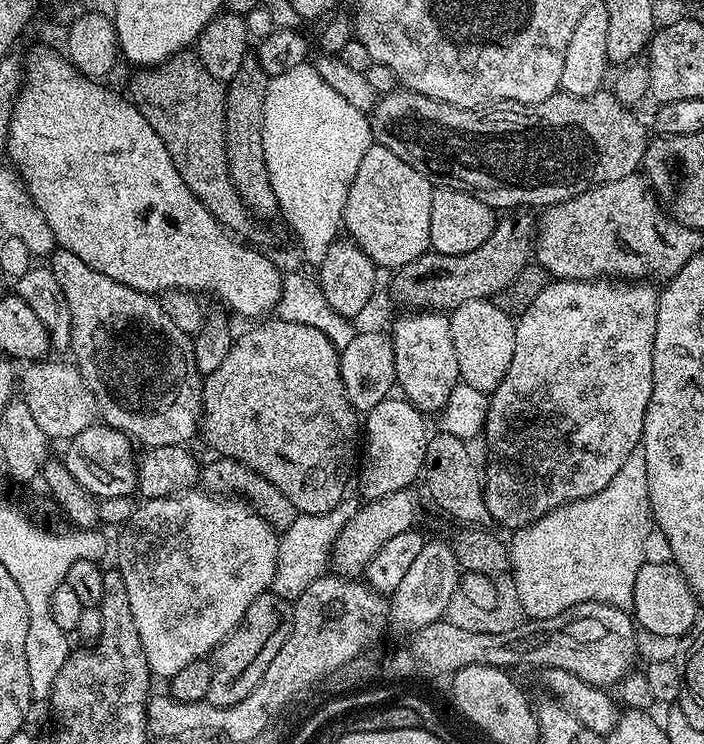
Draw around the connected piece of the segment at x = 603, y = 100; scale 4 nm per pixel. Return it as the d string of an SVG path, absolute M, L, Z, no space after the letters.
M395 90L381 95L370 113L372 139L398 154L402 162L414 166L433 185L457 188L477 196L494 210L500 208L537 208L543 210L561 204L589 186L618 182L641 167L650 136L636 121L635 111L621 104L611 91L601 90L593 96L557 94L537 104L488 106L483 110L455 108L441 100L417 92Z

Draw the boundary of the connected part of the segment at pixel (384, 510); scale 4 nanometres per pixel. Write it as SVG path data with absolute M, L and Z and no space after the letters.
M415 487L403 488L400 492L386 494L377 500L361 503L352 518L345 524L345 528L333 542L330 568L337 576L345 578L363 577L369 562L394 538L403 532L413 531L417 527L416 519L420 516L420 496Z

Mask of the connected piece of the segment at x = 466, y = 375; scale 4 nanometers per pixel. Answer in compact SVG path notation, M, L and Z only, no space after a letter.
M475 300L453 308L450 313L450 338L454 338L454 354L458 354L458 370L463 383L485 394L492 393L506 378L510 358L514 358L513 317L508 316L492 300Z

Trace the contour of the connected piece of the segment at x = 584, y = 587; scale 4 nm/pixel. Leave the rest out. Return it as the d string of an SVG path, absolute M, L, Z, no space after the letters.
M643 445L635 447L630 457L622 462L622 467L614 474L608 487L591 495L563 504L548 512L530 527L513 531L509 539L510 576L514 578L514 590L524 616L531 620L554 617L565 612L570 606L594 601L629 609L633 602L634 582L642 565L647 561L646 544L650 532L654 530L652 508L649 505L649 482L646 473L646 458Z

